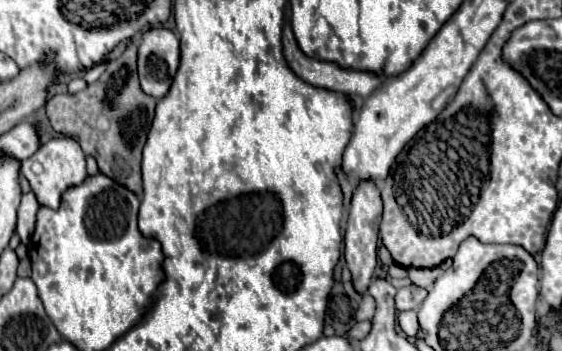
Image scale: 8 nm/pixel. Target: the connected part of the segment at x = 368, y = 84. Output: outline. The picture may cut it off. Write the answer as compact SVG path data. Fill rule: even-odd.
M286 16L286 24L284 24L282 42L284 42L284 54L286 54L286 60L290 62L290 68L302 80L306 80L306 82L310 82L314 86L332 88L332 90L338 90L338 92L358 94L358 96L366 98L382 84L380 76L376 76L374 72L348 70L348 68L340 68L334 62L314 60L310 56L306 56L296 44L296 38L292 34L288 16Z

